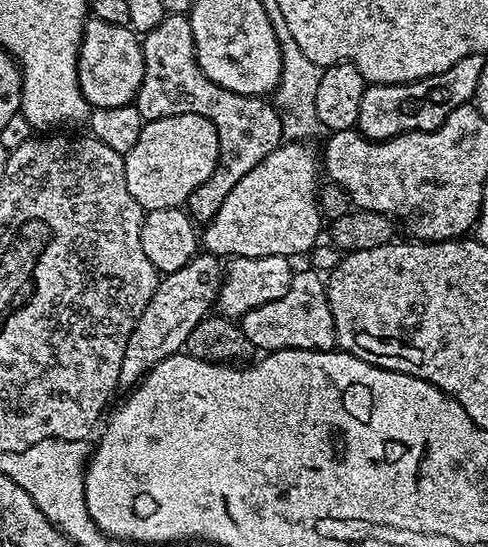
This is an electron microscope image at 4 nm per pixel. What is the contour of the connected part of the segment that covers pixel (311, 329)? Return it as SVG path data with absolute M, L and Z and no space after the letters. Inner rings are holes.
M312 267L294 272L291 287L283 299L275 299L263 307L255 307L240 318L243 335L257 351L276 351L279 349L315 349L329 351L337 345L337 336L333 330L333 316L329 300L325 294L325 285L320 272Z

